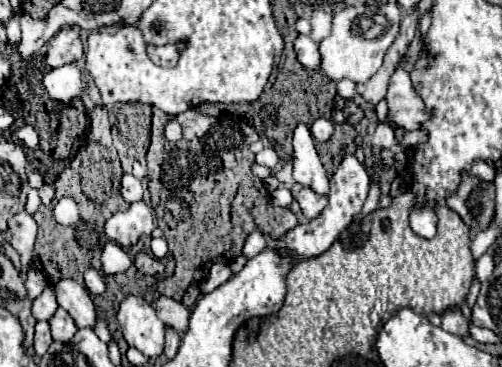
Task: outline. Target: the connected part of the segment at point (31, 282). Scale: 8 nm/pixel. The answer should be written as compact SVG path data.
M30 268L27 278L25 279L25 285L27 289L28 296L33 302L40 293L44 290L47 281L44 278L42 271L38 268Z

